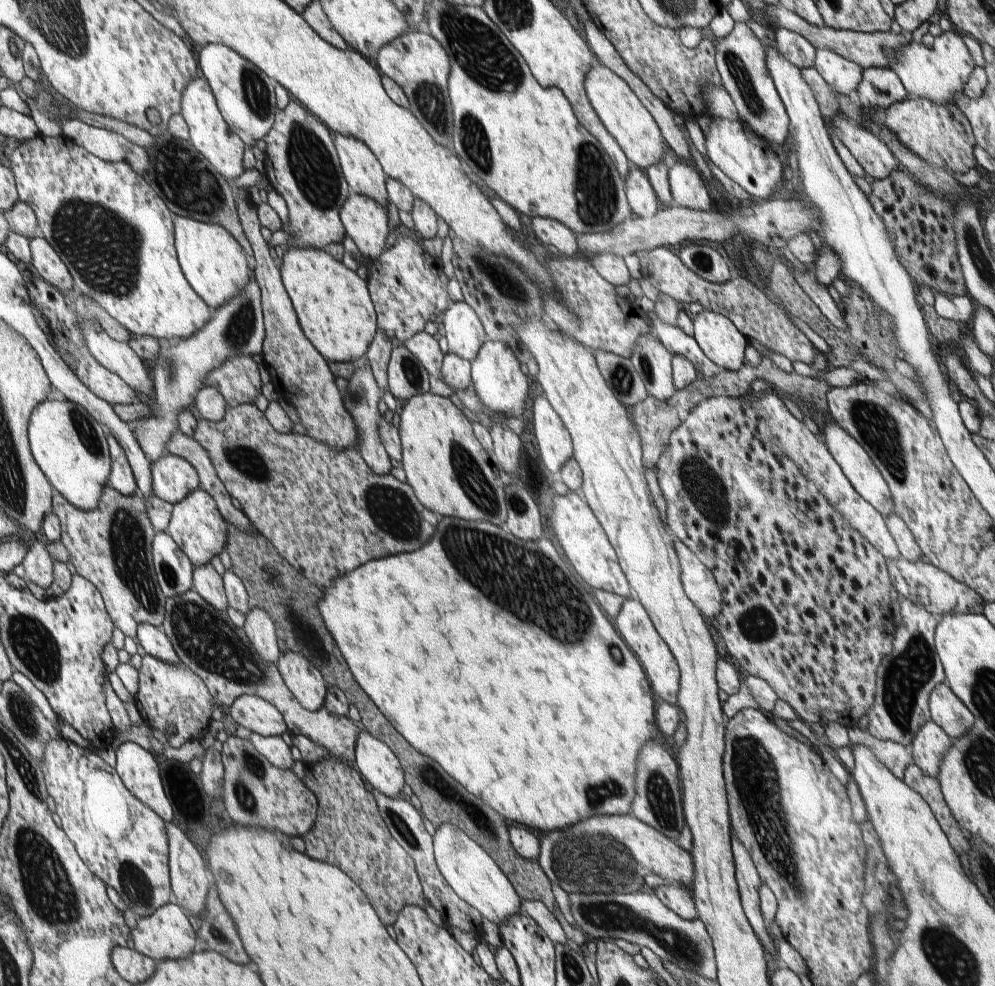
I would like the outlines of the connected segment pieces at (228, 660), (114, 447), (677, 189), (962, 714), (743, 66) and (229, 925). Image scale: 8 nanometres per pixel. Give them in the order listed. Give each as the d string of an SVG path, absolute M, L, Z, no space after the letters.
M194 588L183 595L167 597L162 629L180 662L205 680L219 705L231 707L242 695L256 695L280 711L293 736L304 735L314 744L328 749L335 758L355 762L361 725L348 716L331 713L325 706L317 711L304 708L284 682L277 663L264 662L256 654L245 629L235 626L226 611L214 608Z
M112 433L109 434L109 445L110 456L112 457L112 472L109 476L108 486L124 494L124 496L138 493L136 477L133 475L129 457L126 456L125 449L121 447Z
M679 161L669 169L669 187L674 202L678 204L678 207L686 207L695 211L710 211L712 200L704 180L694 170L693 164Z
M946 682L940 683L929 696L931 720L952 739L960 738L976 724L976 717L952 692Z
M735 22L731 34L718 39L715 47L715 59L723 88L732 97L741 120L774 147L786 149L789 144L789 116L770 76L765 48L760 40L746 23Z
M210 884L205 912L199 918L202 924L197 937L201 950L220 953L236 964L250 964L236 922L226 910L215 884Z

